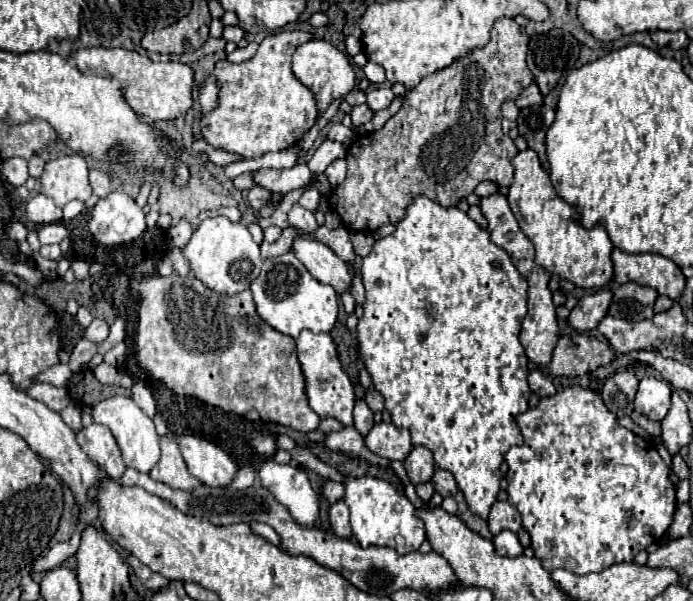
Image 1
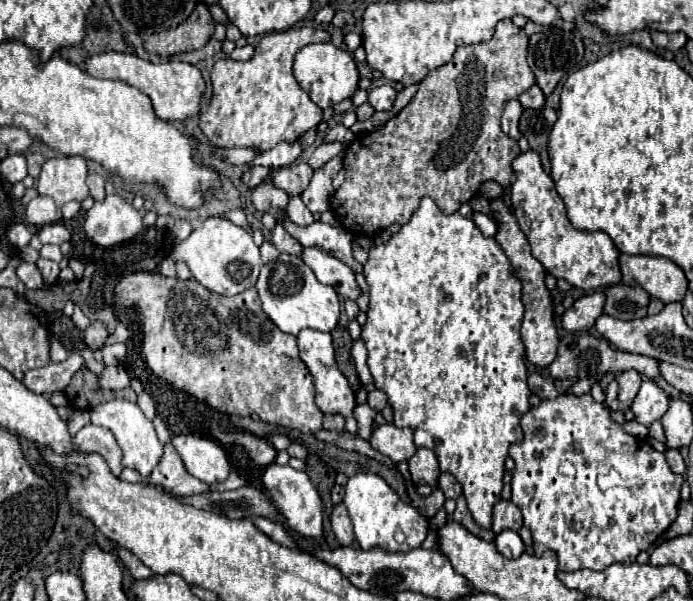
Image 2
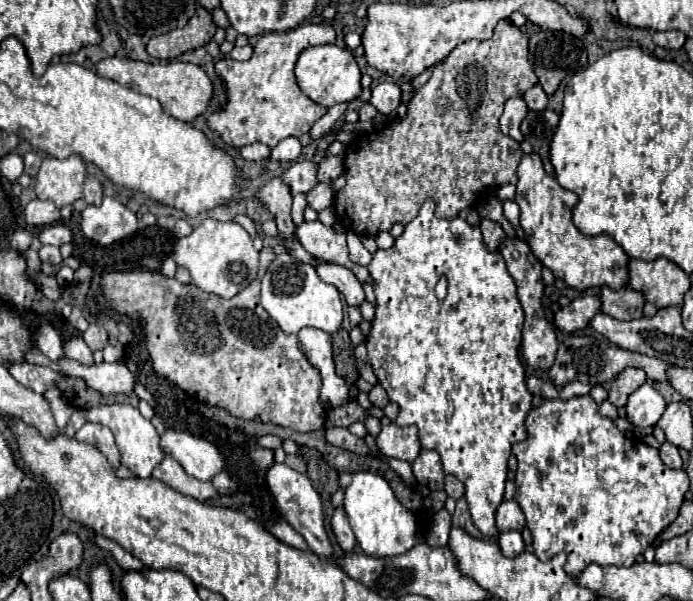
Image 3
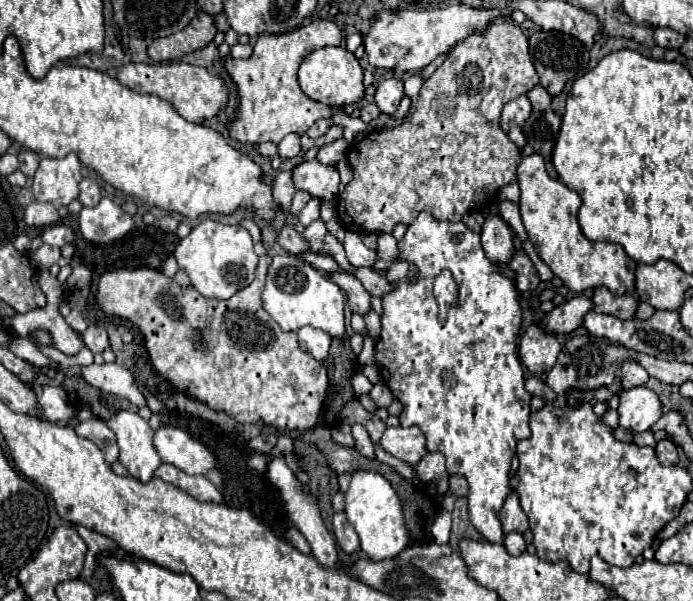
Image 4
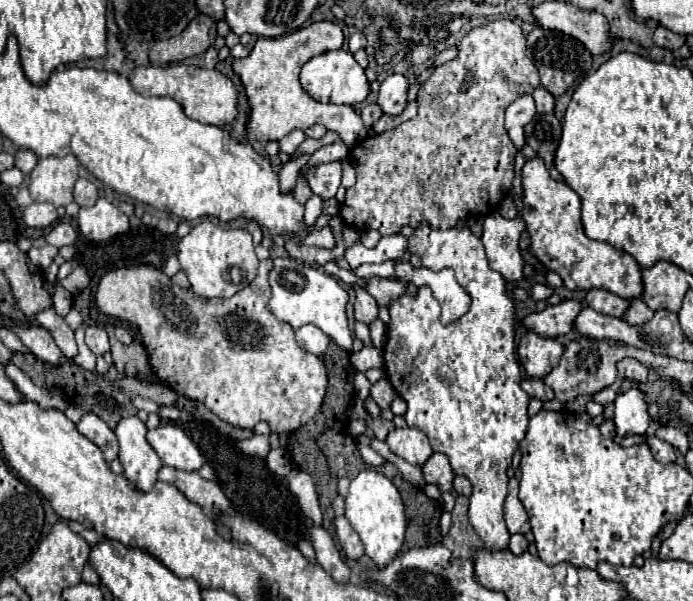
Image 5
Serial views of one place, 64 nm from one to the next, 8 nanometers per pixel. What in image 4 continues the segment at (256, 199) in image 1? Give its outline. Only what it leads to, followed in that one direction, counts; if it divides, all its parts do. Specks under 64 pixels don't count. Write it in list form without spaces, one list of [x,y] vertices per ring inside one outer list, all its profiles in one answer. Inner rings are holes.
[[[292,170],[278,172],[278,176],[272,182],[272,188],[274,188],[274,200],[280,204],[280,208],[282,210],[290,210],[292,196],[296,192],[296,186],[292,182]],[[292,226],[282,228],[282,232],[278,234],[278,244],[280,244],[288,254],[294,254],[294,256],[300,256],[300,254],[310,252],[308,242],[306,242]]]

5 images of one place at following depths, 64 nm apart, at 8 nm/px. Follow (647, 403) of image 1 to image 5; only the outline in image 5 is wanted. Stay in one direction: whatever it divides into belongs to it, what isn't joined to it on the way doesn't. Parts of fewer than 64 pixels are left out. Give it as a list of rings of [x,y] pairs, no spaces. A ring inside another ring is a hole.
[[[636,388],[626,390],[624,394],[618,394],[614,400],[614,426],[616,434],[620,436],[634,436],[634,434],[646,434],[648,424],[652,418],[646,412],[644,394]]]

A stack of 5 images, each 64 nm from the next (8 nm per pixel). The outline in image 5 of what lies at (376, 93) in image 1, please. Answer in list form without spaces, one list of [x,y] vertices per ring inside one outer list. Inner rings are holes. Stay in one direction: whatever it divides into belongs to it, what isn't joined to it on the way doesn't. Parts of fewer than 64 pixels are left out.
[[[390,74],[378,92],[378,106],[392,116],[400,116],[408,104],[408,78],[404,74]]]

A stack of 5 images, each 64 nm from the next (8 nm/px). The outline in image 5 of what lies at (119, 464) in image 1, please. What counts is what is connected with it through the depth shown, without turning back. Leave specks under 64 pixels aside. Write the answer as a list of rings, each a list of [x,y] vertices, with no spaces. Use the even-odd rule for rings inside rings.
[[[94,412],[84,414],[76,426],[88,440],[92,440],[102,450],[106,462],[112,462],[118,456],[118,440],[114,430],[110,430],[110,426],[100,420]]]

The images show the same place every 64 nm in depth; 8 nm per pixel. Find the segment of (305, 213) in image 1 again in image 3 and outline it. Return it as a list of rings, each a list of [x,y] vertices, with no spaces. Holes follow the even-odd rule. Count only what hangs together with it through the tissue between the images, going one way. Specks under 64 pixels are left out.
[[[296,194],[294,196],[294,204],[292,204],[292,220],[296,224],[302,224],[304,222],[304,208],[306,208],[306,196],[304,194]]]

